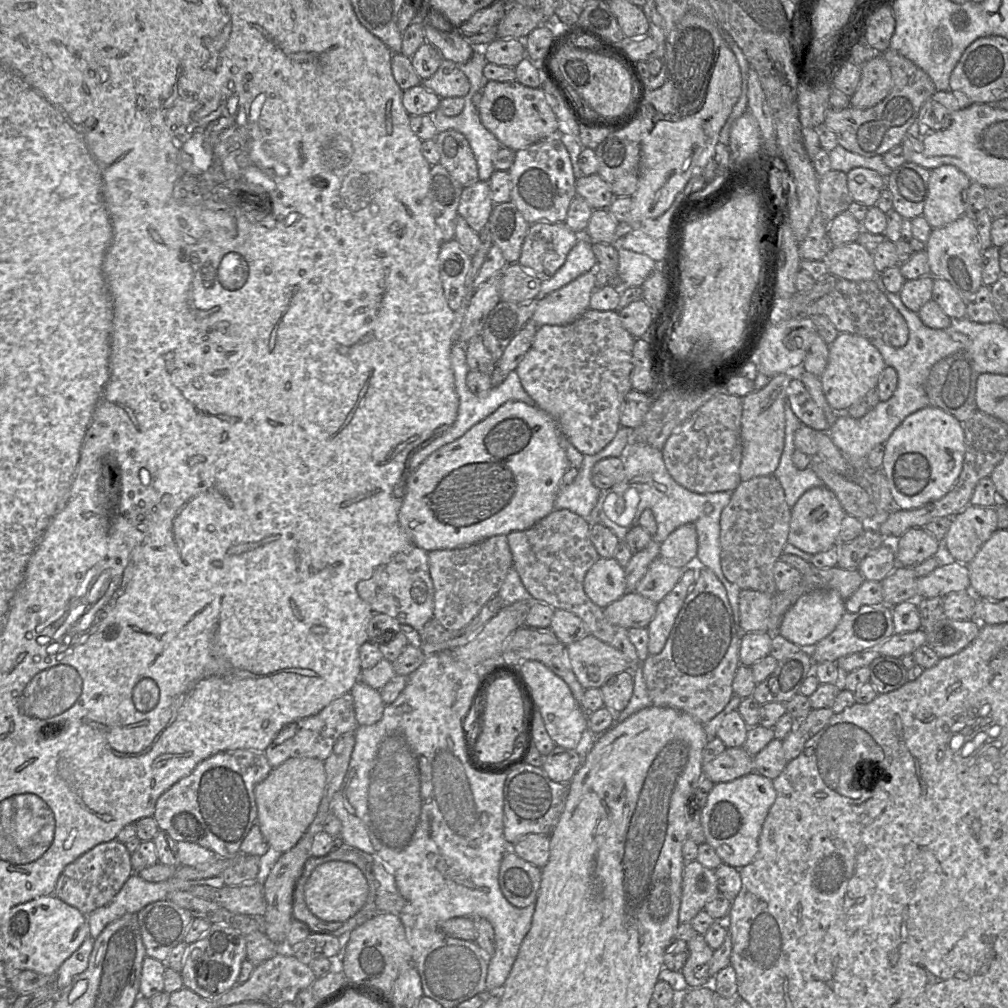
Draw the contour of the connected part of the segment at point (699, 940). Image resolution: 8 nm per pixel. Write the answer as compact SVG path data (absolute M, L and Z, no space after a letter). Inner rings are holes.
M699 933L687 942L687 947L688 956L681 972L688 987L696 988L710 984L709 967L714 950Z

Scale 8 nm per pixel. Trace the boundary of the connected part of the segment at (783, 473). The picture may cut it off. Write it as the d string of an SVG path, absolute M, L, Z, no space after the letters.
M785 399L785 438L784 448L780 457L779 465L774 471L775 476L781 483L786 503L793 508L798 499L809 489L825 486L824 482L817 476L811 466L804 470L799 470L793 463L792 454L794 452L794 435L796 430L802 425L800 420L792 411L789 400Z

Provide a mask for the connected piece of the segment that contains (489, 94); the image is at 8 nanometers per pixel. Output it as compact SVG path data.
M489 80L482 90L479 114L484 127L494 134L502 146L513 151L525 149L558 131L557 118L543 90L524 86L517 80Z

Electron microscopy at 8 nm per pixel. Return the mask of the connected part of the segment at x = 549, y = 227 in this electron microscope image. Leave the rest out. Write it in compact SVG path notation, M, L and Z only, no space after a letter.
M536 222L529 226L518 263L542 282L550 280L564 264L580 236L565 222Z

